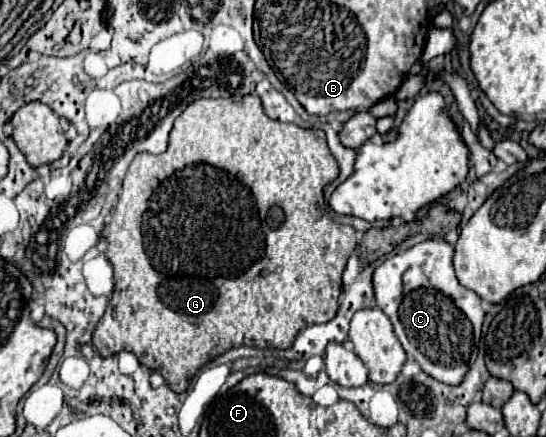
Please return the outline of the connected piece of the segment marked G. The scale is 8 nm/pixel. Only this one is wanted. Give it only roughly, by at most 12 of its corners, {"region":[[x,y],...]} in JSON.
{"region":[[198,99],[102,231],[92,343],[184,393],[338,311],[322,129]]}

